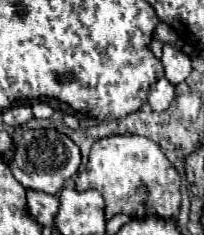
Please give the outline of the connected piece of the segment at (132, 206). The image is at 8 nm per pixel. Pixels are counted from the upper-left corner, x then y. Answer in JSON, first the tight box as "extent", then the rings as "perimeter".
{"extent":[77,135,181,219],"perimeter":[[[113,135],[107,139],[97,139],[91,147],[89,161],[83,173],[77,177],[77,189],[97,189],[105,199],[105,217],[111,219],[117,213],[127,213],[131,217],[173,217],[179,213],[181,205],[181,181],[175,167],[163,155],[157,143],[139,135]]]}

